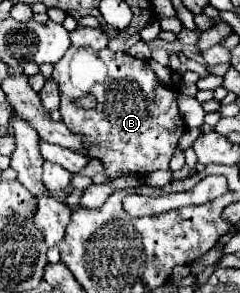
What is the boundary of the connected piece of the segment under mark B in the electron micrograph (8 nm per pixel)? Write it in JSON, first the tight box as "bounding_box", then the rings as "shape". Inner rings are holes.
{"bounding_box":[53,47,185,181],"shape":[[[69,47],[63,59],[53,67],[53,79],[57,79],[61,91],[61,119],[71,133],[83,135],[87,143],[101,153],[99,157],[107,157],[107,163],[103,163],[107,181],[125,173],[143,175],[169,169],[179,137],[185,133],[185,121],[177,109],[177,89],[161,83],[147,61],[109,49],[91,51]],[[87,93],[107,97],[107,111],[105,99],[99,99],[93,109],[77,107],[73,97],[83,97]]]}

